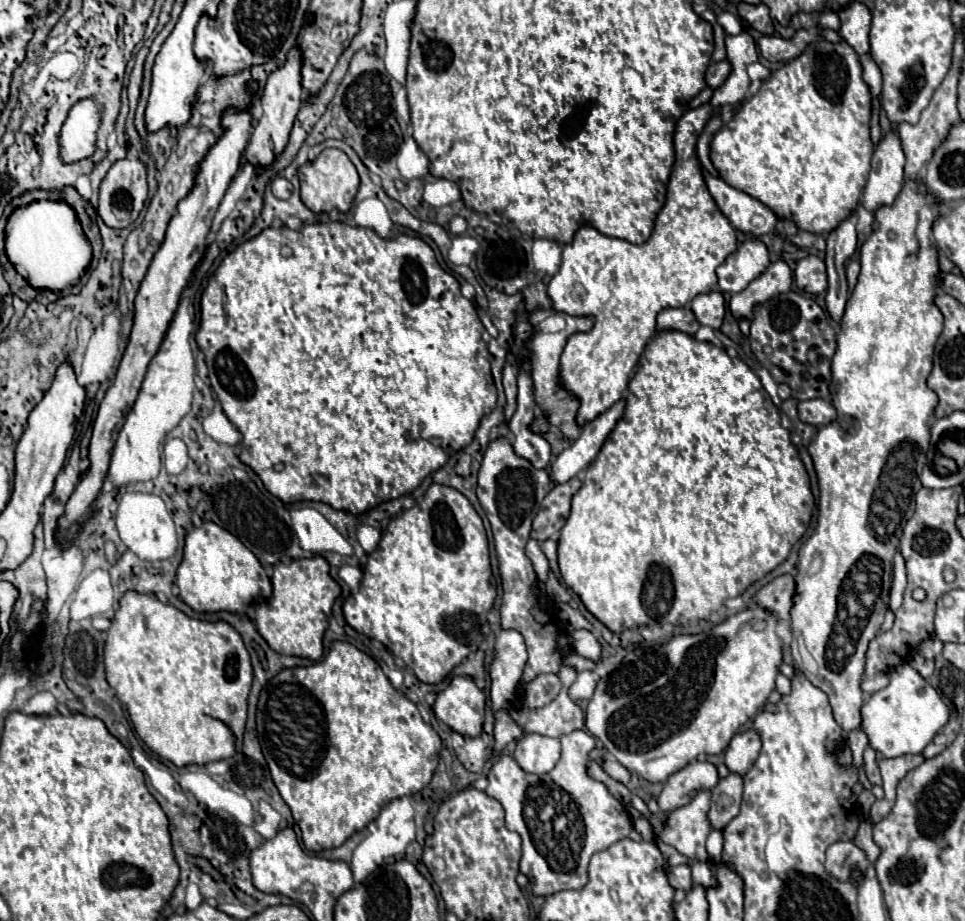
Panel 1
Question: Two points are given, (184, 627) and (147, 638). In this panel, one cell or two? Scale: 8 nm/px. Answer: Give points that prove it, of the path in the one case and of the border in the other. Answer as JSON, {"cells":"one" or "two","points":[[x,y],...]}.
{"cells":"one","points":[[174,637]]}

